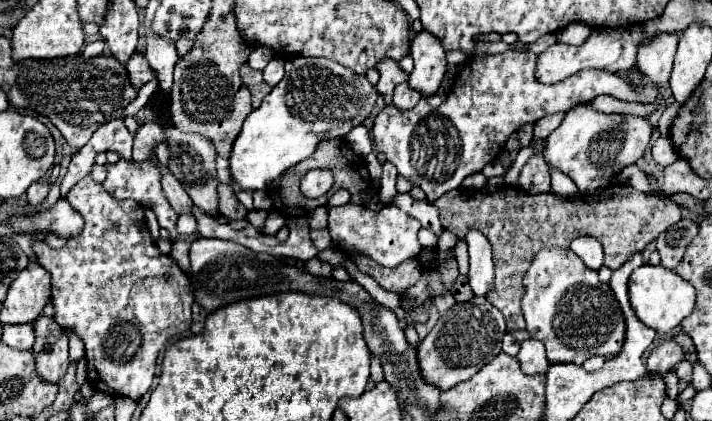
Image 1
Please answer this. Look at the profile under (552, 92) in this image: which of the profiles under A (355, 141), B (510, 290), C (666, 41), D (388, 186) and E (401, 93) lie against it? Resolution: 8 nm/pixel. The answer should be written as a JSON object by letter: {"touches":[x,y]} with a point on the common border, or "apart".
{"A":{"touches":[372,141]},"B":{"touches":[446,193]},"C":{"touches":[656,84]},"D":{"touches":[393,165]},"E":{"touches":[409,108]}}

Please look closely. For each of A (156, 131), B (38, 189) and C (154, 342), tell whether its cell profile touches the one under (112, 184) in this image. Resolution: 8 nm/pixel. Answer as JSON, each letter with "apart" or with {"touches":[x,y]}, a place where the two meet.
{"A":{"touches":[140,161]},"B":"apart","C":{"touches":[122,199]}}

